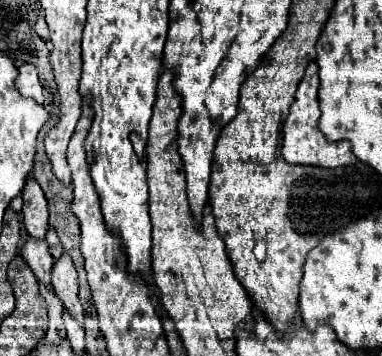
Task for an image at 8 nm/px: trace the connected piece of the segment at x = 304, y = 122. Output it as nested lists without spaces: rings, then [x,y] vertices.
[[[309,62],[303,80],[299,82],[299,88],[295,92],[295,102],[291,104],[291,112],[283,124],[283,158],[289,164],[309,164],[309,166],[323,166],[323,168],[339,168],[339,166],[351,166],[357,162],[355,154],[351,152],[349,142],[327,142],[323,132],[319,130],[319,100],[317,100],[317,88],[319,88],[319,76],[317,76],[317,64]]]

